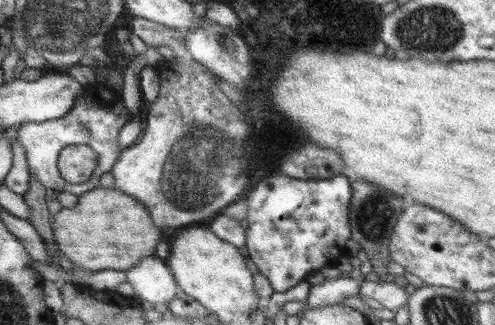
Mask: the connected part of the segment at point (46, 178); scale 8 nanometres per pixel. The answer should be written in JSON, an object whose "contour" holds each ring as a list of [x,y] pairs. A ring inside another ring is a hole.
{"contour":[[[95,81],[83,86],[83,93],[75,101],[73,107],[66,112],[62,117],[42,121],[40,123],[24,123],[20,124],[17,130],[17,138],[22,145],[22,149],[25,150],[25,157],[27,163],[27,169],[29,175],[32,175],[34,179],[38,179],[40,185],[44,185],[45,189],[55,189],[59,192],[66,191],[74,195],[90,191],[98,187],[100,175],[102,173],[112,170],[120,149],[116,145],[116,136],[118,136],[118,130],[128,123],[133,117],[126,109],[122,109],[118,115],[110,113],[110,107],[102,104],[100,98],[100,91],[105,90],[105,84]],[[89,96],[95,98],[95,102],[92,99],[87,99]],[[84,144],[97,153],[97,162],[94,172],[88,180],[79,183],[72,184],[64,181],[57,168],[57,159],[59,151],[67,145]]]}

